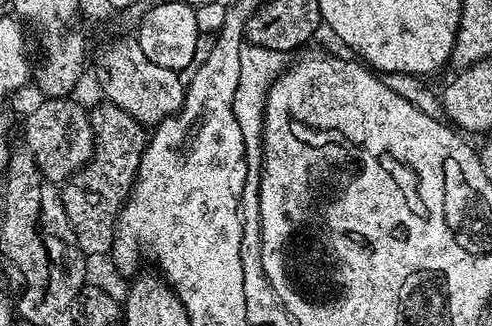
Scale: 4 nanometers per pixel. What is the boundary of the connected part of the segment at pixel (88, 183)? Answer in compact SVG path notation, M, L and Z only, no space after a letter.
M102 101L98 108L90 111L90 125L94 134L94 157L84 164L74 176L61 184L62 204L64 213L68 217L68 225L74 234L74 243L82 251L83 256L111 254L114 245L114 229L118 225L118 214L122 212L122 205L134 183L142 155L146 151L148 142L147 128L143 127L136 117L132 117L114 103Z

